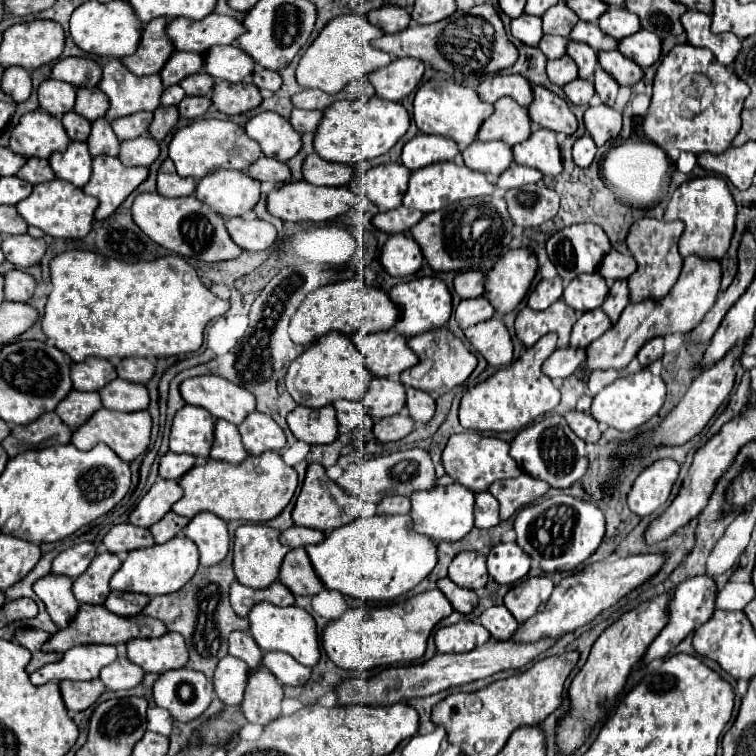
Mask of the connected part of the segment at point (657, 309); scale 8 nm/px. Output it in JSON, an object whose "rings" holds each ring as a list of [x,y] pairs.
{"rings":[[[688,255],[686,263],[682,267],[682,275],[680,275],[678,283],[670,289],[670,293],[660,301],[646,299],[640,303],[630,303],[626,307],[626,311],[622,311],[618,323],[614,323],[610,327],[610,331],[606,331],[602,337],[598,337],[598,341],[594,341],[586,349],[588,359],[586,359],[584,367],[590,371],[624,369],[636,357],[636,353],[648,339],[658,337],[658,335],[668,335],[668,333],[684,333],[684,331],[692,331],[694,327],[698,327],[702,323],[704,315],[714,307],[714,303],[718,299],[722,273],[724,273],[724,267],[718,259]]]}

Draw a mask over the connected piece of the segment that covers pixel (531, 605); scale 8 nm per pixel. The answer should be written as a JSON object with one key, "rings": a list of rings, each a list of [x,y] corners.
{"rings":[[[526,577],[524,581],[510,587],[504,597],[504,605],[518,623],[524,623],[526,619],[530,619],[530,615],[536,615],[542,609],[546,599],[550,599],[552,591],[554,583],[550,577]]]}

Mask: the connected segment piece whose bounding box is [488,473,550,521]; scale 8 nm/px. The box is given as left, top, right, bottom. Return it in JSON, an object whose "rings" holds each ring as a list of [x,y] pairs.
{"rings":[[[522,473],[516,479],[500,479],[494,481],[488,491],[498,499],[500,503],[500,519],[510,519],[518,509],[530,505],[538,497],[542,497],[550,485],[542,479],[534,479],[532,475]]]}

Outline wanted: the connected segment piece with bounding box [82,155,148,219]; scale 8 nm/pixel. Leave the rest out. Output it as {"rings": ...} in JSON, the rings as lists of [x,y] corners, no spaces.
{"rings":[[[98,155],[92,159],[92,177],[90,181],[82,187],[82,191],[86,195],[96,197],[98,209],[94,211],[96,219],[106,219],[108,215],[112,215],[116,211],[116,207],[148,177],[148,167],[126,167],[120,163],[118,157],[110,157],[110,155]]]}

